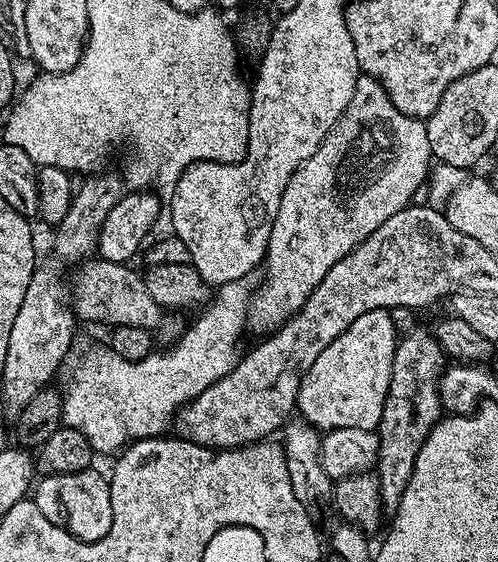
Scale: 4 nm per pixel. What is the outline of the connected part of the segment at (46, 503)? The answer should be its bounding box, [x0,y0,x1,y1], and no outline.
[31,467,113,542]

